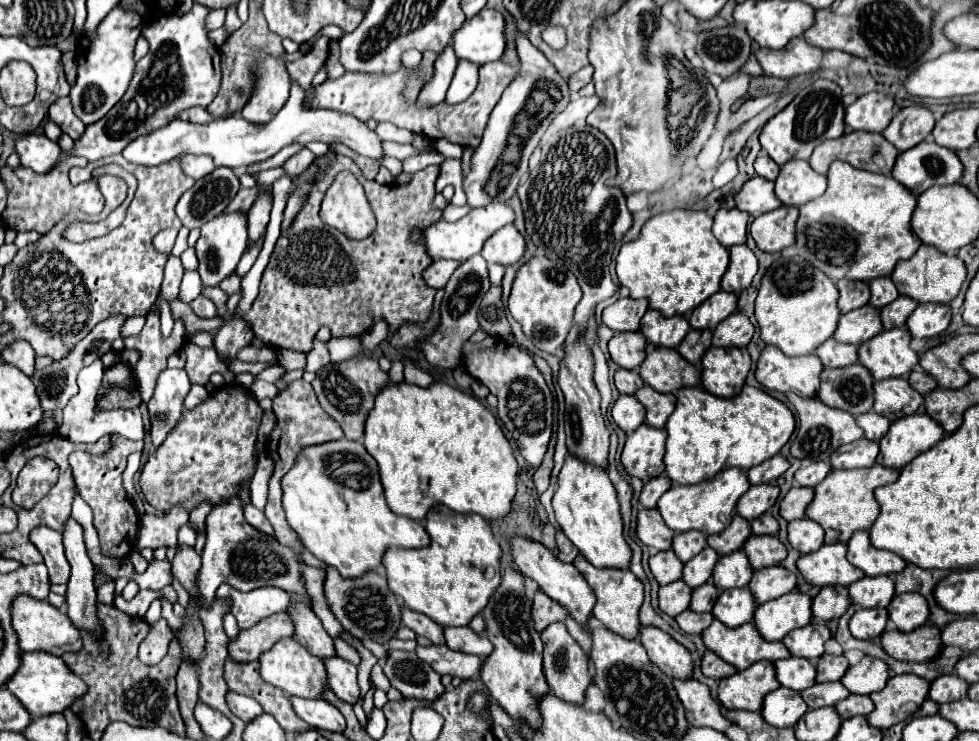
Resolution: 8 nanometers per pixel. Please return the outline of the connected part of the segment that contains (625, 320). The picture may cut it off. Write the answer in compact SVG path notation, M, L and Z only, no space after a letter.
M620 298L602 312L602 322L614 332L634 332L640 328L640 320L648 310L648 300Z

